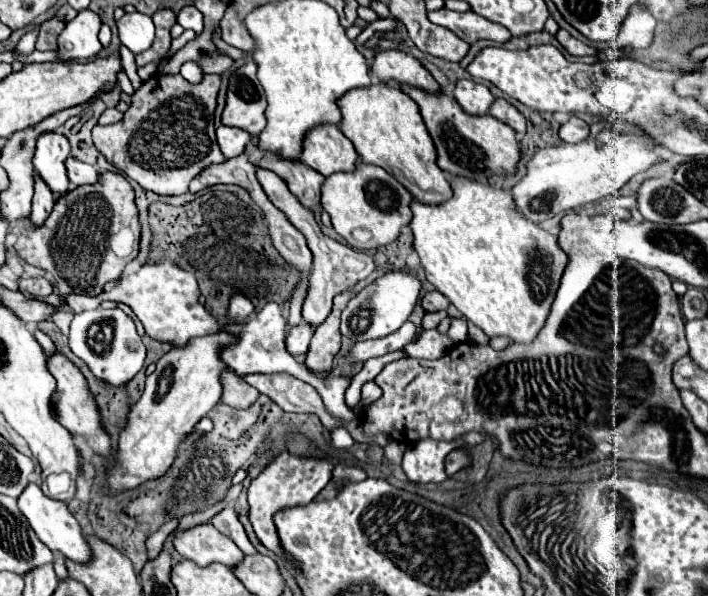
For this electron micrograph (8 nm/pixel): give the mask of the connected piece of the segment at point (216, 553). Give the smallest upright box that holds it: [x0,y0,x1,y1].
[173,524,245,568]

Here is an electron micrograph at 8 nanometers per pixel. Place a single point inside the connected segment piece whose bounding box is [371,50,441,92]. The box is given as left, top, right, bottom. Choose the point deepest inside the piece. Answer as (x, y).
(392, 66)

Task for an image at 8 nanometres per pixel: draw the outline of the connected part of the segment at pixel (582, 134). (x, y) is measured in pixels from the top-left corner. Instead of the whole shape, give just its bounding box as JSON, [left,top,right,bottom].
[559,116,589,144]

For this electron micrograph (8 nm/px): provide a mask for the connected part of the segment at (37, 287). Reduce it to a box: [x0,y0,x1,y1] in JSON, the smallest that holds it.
[19,276,53,296]

